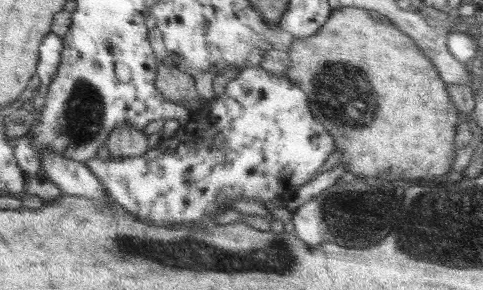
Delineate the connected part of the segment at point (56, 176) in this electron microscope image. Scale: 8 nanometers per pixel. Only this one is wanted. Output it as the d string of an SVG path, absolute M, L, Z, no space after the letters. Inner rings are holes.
M44 150L40 161L45 179L54 182L63 193L86 196L100 202L104 202L106 196L109 196L102 181L86 167L86 164L58 156L48 150Z

